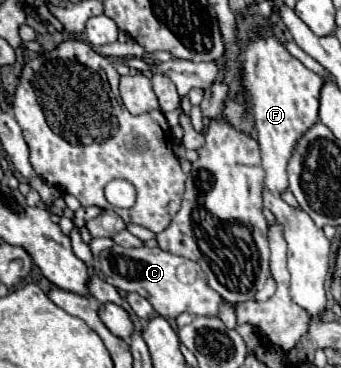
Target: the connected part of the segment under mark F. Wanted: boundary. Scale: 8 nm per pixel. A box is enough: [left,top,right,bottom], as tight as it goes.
[243,35,323,193]

